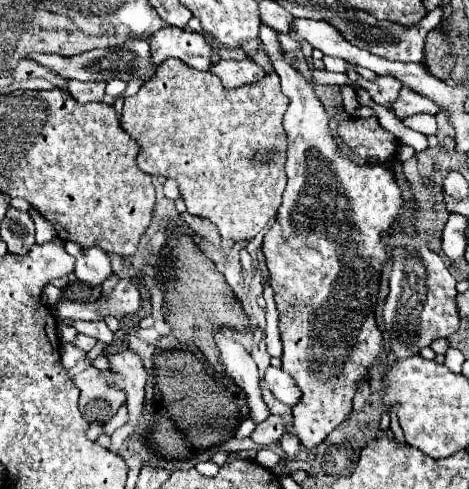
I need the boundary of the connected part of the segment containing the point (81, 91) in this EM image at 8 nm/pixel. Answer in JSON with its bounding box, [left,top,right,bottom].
[66,80,106,104]

